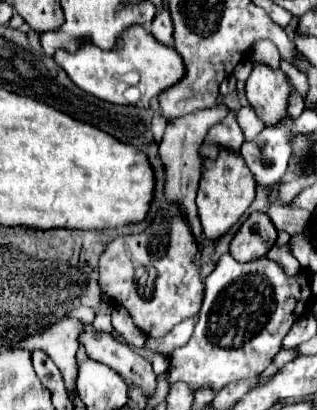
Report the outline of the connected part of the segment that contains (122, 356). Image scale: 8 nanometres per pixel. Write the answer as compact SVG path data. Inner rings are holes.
M90 322L82 326L78 344L86 350L88 358L110 366L122 378L132 378L146 394L154 394L156 374L152 370L152 364L138 352L134 352L134 348L130 348L128 344L120 342L108 332L94 330Z

